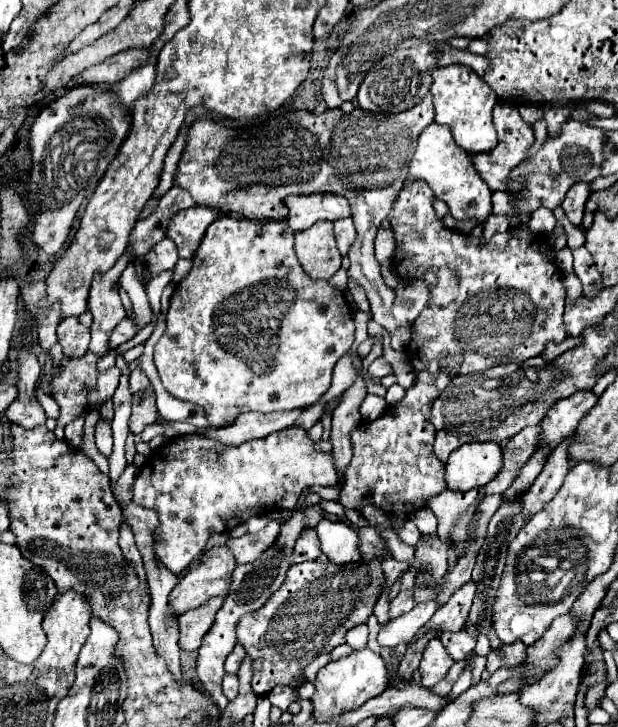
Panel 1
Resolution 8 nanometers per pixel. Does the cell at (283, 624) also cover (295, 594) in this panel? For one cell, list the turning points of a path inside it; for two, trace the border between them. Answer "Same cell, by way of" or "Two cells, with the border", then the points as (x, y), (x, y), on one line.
Same cell, by way of (286, 610)

